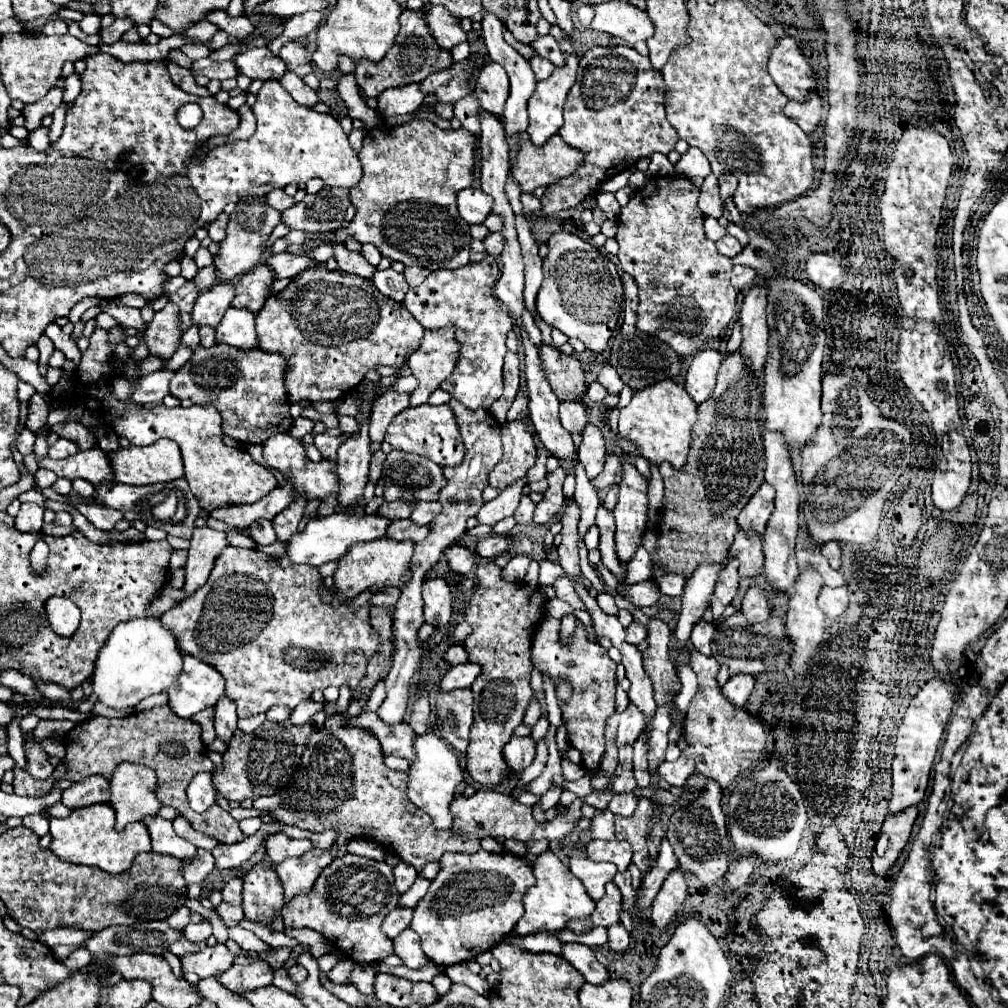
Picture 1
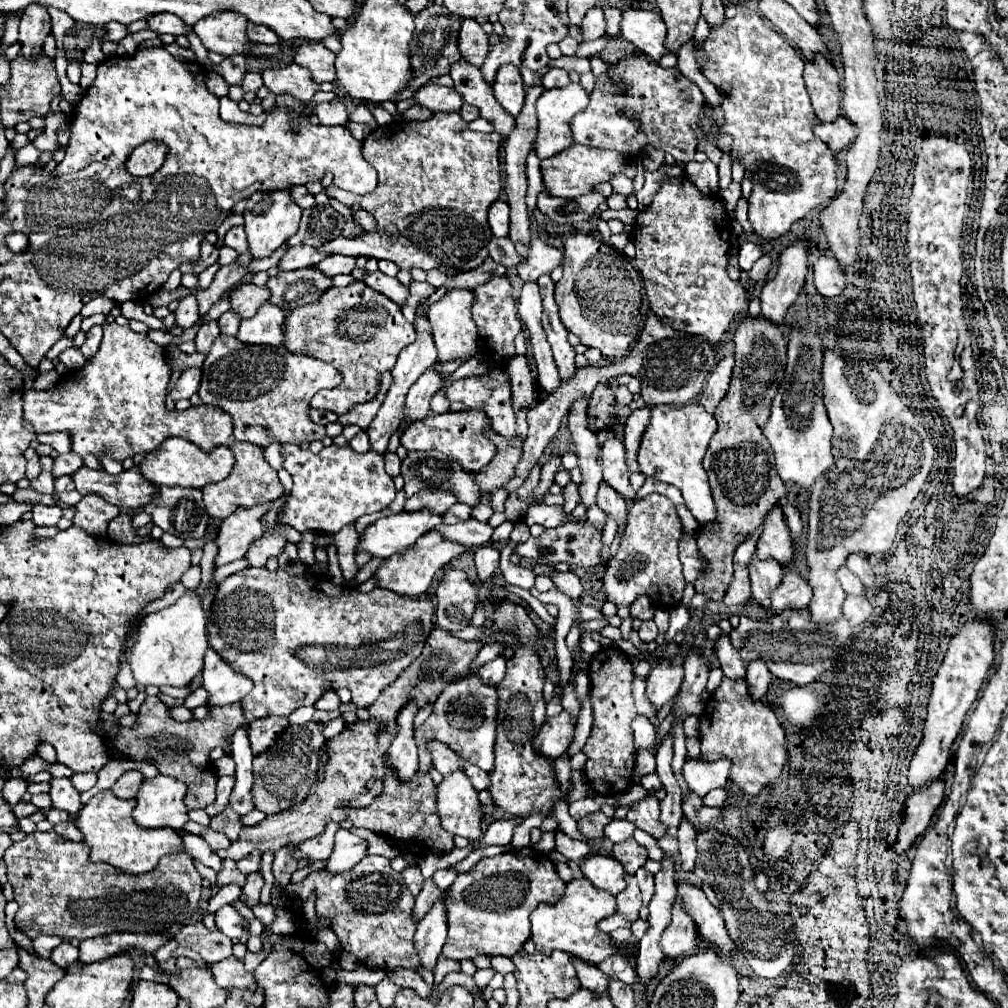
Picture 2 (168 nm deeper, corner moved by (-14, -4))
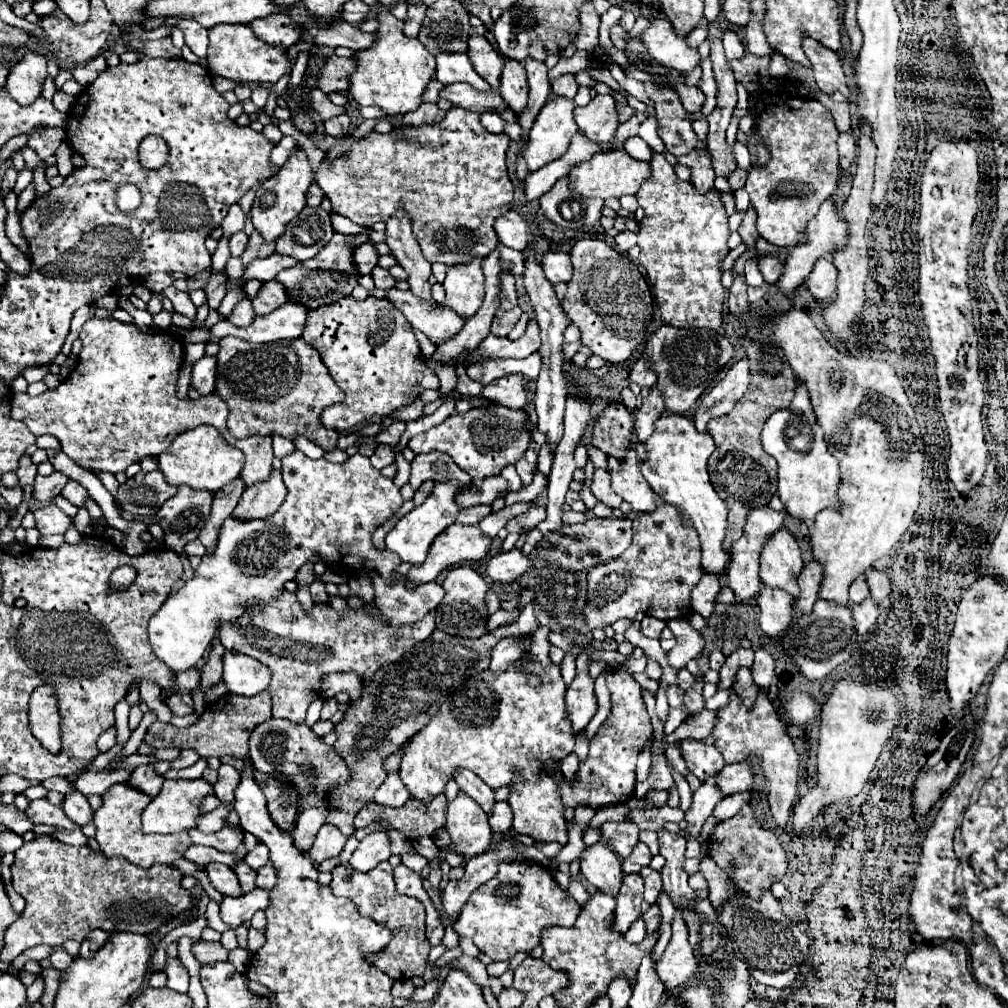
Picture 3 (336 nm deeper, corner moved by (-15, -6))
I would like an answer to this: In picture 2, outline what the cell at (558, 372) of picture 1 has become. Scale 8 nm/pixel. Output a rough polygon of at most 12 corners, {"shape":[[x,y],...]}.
{"shape":[[599,383],[589,397],[591,431],[615,423],[615,395]]}

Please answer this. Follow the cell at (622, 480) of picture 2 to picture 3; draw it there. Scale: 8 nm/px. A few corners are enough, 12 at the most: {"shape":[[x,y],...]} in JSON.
{"shape":[[630,449],[622,471],[612,473],[614,491],[636,513],[658,505]]}

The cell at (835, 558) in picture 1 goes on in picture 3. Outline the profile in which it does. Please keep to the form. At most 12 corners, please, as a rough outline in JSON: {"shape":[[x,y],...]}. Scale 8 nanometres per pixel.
{"shape":[[868,569],[872,599],[884,601],[884,587],[892,587],[882,571]]}

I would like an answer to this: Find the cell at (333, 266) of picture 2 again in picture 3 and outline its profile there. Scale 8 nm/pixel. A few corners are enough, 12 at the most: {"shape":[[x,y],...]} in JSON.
{"shape":[[368,241],[354,251],[358,273],[368,275],[378,265],[378,253]]}

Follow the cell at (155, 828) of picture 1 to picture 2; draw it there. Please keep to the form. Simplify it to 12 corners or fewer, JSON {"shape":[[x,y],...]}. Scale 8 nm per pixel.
{"shape":[[179,831],[185,853],[219,871],[221,857],[199,835]]}

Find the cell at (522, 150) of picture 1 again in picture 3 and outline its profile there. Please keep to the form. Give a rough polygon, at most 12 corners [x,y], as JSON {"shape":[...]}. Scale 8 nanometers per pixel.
{"shape":[[624,149],[576,165],[570,189],[600,199],[636,195],[648,161]]}

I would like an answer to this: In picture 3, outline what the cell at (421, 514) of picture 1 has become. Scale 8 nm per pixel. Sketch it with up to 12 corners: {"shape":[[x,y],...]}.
{"shape":[[490,505],[462,509],[458,523],[478,525],[492,513]]}

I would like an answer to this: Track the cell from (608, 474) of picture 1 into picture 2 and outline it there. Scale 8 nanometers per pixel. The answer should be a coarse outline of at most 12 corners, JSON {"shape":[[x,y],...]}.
{"shape":[[635,409],[625,421],[627,467],[641,473],[637,465],[639,439],[649,423],[649,409]]}

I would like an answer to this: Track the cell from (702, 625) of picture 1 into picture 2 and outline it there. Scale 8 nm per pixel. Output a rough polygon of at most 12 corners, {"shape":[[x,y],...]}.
{"shape":[[727,635],[715,643],[715,657],[731,679],[745,677],[745,663]]}

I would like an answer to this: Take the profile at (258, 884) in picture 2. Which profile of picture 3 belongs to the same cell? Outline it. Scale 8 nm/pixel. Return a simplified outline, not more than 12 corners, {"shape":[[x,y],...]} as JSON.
{"shape":[[268,863],[258,871],[256,885],[272,889],[278,879],[276,869]]}

